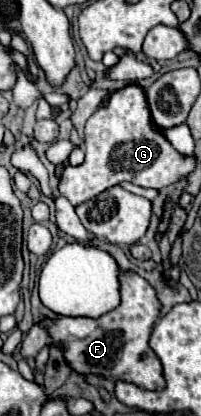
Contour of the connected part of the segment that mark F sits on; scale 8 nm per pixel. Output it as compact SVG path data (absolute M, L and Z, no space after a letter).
M120 273L122 303L102 319L66 319L58 317L46 331L64 347L66 361L78 373L96 373L110 379L132 381L142 389L162 389L162 367L158 357L148 347L148 337L154 321L158 319L158 299L154 289L136 273Z

